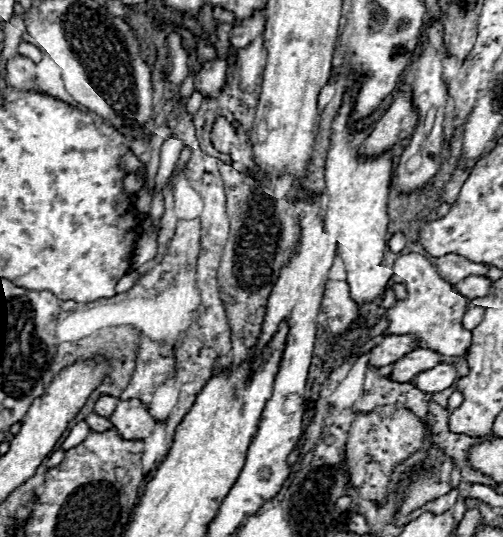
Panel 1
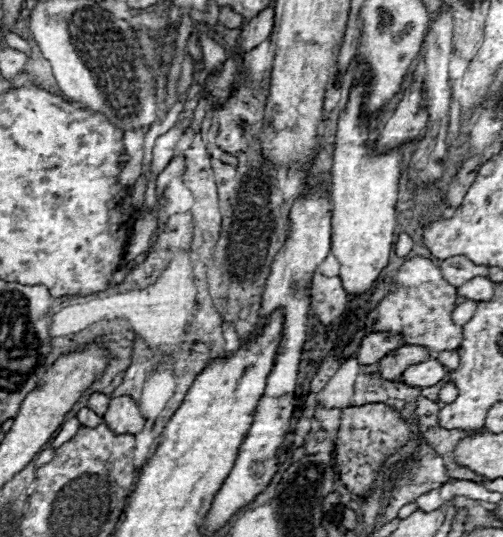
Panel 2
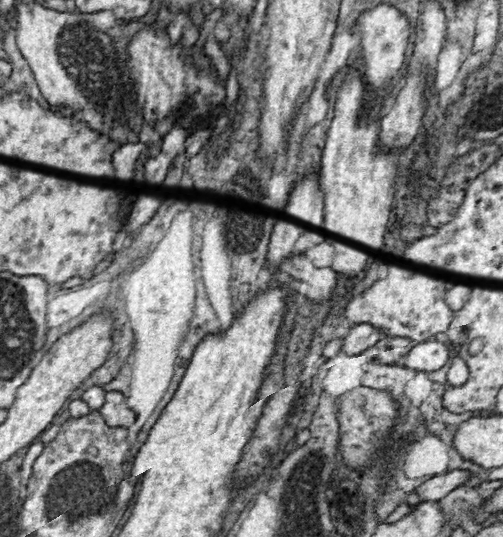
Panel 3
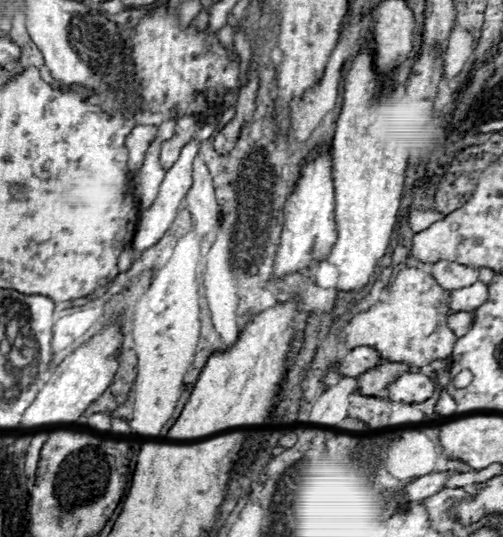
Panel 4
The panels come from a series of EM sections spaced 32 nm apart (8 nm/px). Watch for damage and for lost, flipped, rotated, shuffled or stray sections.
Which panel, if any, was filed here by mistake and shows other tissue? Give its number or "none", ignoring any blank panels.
none

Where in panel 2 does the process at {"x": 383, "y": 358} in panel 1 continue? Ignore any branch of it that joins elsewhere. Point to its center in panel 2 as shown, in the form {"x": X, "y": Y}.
{"x": 375, "y": 347}

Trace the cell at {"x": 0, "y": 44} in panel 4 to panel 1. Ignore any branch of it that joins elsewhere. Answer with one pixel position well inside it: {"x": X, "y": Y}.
{"x": 20, "y": 69}

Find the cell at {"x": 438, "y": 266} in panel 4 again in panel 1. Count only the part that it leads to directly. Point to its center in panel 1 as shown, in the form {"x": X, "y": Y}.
{"x": 452, "y": 267}

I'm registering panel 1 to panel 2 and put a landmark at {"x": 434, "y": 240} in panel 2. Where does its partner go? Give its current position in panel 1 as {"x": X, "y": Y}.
{"x": 427, "y": 236}

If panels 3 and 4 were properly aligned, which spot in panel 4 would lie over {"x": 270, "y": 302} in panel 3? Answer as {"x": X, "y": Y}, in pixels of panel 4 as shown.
{"x": 275, "y": 324}

